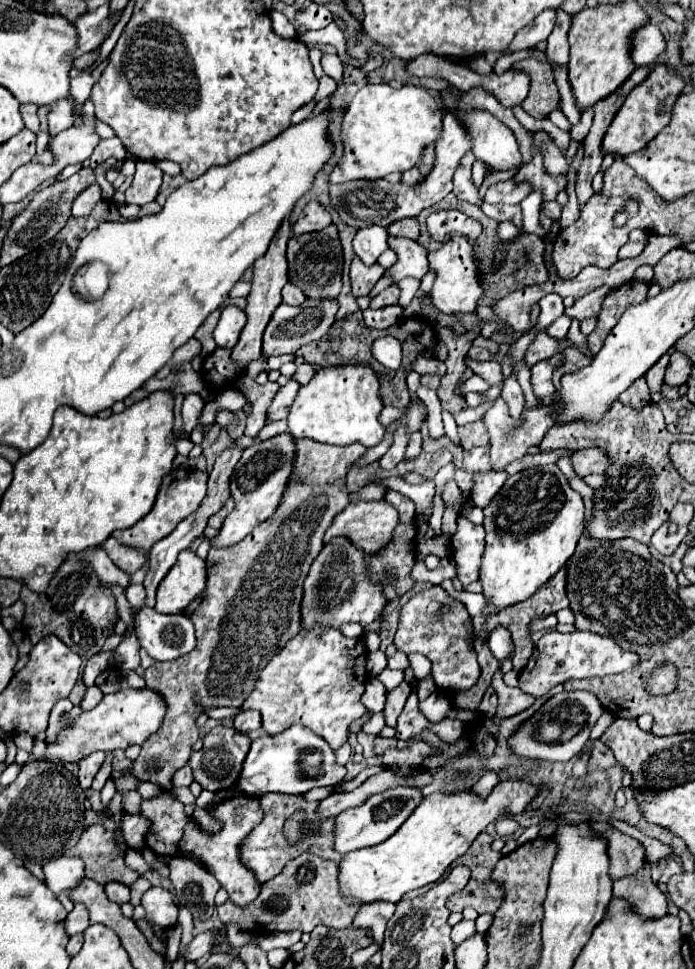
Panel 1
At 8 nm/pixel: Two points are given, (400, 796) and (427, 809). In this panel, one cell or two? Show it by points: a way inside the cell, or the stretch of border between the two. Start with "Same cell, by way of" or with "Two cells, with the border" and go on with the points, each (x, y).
Two cells, with the border (375, 845), (390, 839), (391, 835), (394, 835), (399, 830), (399, 827), (405, 823), (411, 816), (411, 813), (413, 813), (414, 808), (424, 798)

